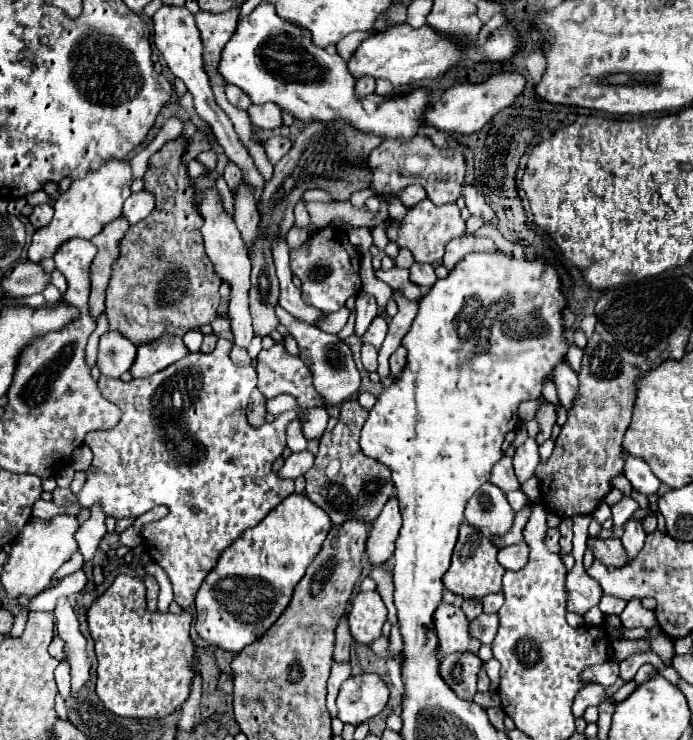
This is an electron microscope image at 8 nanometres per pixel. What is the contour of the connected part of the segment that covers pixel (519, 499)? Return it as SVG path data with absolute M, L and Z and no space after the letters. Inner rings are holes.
M520 489L508 493L506 497L508 497L508 501L510 501L510 505L512 505L514 511L522 511L526 505L530 505L530 503L528 503L528 497L526 497L524 491L520 491Z

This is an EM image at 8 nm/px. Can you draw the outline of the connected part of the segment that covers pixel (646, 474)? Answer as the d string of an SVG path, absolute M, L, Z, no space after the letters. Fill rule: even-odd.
M628 455L628 459L626 459L624 477L632 483L632 487L634 487L636 491L640 491L640 493L646 495L646 497L658 493L658 489L660 489L660 481L658 481L658 477L650 471L650 467L648 467L642 459L632 457L632 455Z

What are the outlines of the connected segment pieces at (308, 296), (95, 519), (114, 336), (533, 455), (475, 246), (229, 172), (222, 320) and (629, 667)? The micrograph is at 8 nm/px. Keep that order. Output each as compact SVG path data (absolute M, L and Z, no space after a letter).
M324 227L312 235L308 245L290 251L290 269L302 281L302 299L324 313L338 311L350 295L360 291L360 253L348 243L346 231L340 227Z
M92 505L90 507L90 519L84 521L76 533L76 541L80 547L80 553L84 555L86 561L94 557L94 551L98 549L100 539L106 535L106 513L102 511L102 505Z
M108 331L100 337L100 347L98 347L98 369L102 375L120 379L122 373L130 371L136 359L136 347L130 343L126 337L120 333Z
M528 439L524 445L520 445L516 449L514 455L514 471L518 475L520 481L526 481L534 475L534 469L540 463L540 455L538 455L538 443L536 439Z
M464 235L456 241L450 241L448 249L446 249L446 257L444 257L444 267L448 271L452 271L458 261L462 257L466 257L468 253L494 253L496 251L496 245L492 239L488 237L474 237L474 235Z
M228 161L226 167L224 167L224 179L226 179L228 187L234 189L234 187L238 185L238 181L242 181L242 171L240 171L240 167L238 167L236 163Z
M216 317L216 319L212 321L212 329L214 329L214 335L232 339L232 333L230 333L230 321L228 321L226 317Z
M632 655L632 657L624 659L624 661L620 663L620 677L622 677L624 681L632 681L634 675L636 675L636 671L638 671L646 661L648 661L646 655Z

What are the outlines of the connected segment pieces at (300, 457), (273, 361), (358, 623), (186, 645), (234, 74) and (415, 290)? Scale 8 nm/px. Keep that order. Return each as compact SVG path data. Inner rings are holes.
M300 451L300 453L292 453L284 461L284 467L278 473L280 473L280 477L296 479L296 477L308 473L312 467L314 467L314 455L310 451Z
M274 343L270 349L262 349L256 361L258 391L272 399L280 393L290 393L302 407L322 405L322 399L312 387L312 377L300 357L290 355L282 343Z
M376 591L358 593L352 599L348 621L354 641L370 645L374 639L380 637L382 625L386 621L386 605L382 603L382 597Z
M118 575L114 583L88 609L88 627L98 657L96 693L112 713L132 719L166 717L188 699L188 685L194 677L190 667L194 659L194 643L190 639L192 617L188 613L150 613L146 607L146 587L140 579Z
M260 3L248 17L244 17L240 21L238 29L234 31L234 35L222 49L222 61L218 65L218 71L226 79L226 83L232 83L232 85L240 87L242 91L246 91L252 97L252 101L258 105L272 101L282 111L292 113L292 117L298 121L322 121L322 123L344 121L344 123L350 123L352 127L356 127L358 131L374 133L384 139L412 139L412 137L420 135L420 131L426 127L426 121L422 117L432 105L432 91L424 89L424 87L420 87L412 93L406 93L406 95L392 95L386 99L382 99L376 93L362 97L362 99L356 97L356 93L354 93L356 79L350 73L348 63L338 53L330 55L330 53L326 53L326 49L316 47L312 43L308 29L302 29L302 27L278 17L274 5L270 5L270 3Z
M392 267L390 271L378 271L376 277L382 279L384 283L392 285L394 291L398 291L402 297L406 297L406 299L410 299L410 301L416 301L416 299L422 297L422 289L410 281L408 269Z

